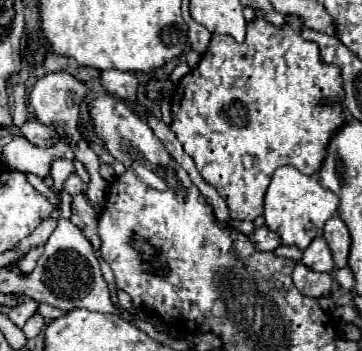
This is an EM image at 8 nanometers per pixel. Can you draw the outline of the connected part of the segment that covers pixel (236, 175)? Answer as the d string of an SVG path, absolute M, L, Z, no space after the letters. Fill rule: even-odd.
M257 16L257 20L247 26L247 38L243 44L237 44L229 36L213 34L199 66L183 76L171 92L171 130L183 144L185 152L195 160L203 180L227 202L233 220L253 222L263 214L263 196L279 166L291 164L303 174L315 174L325 158L325 148L333 132L345 120L339 102L343 96L339 68L319 60L319 46L305 42L295 32L299 26L301 20L295 16L291 16L289 24L283 28L275 28ZM321 100L327 100L329 104L319 106Z

